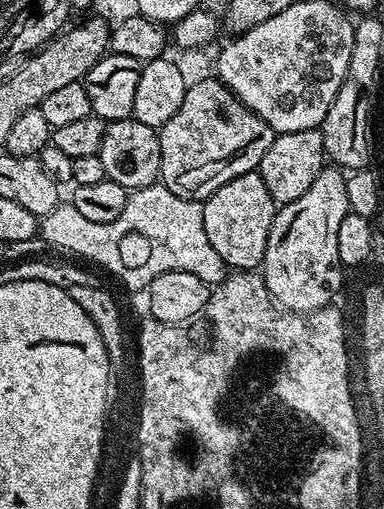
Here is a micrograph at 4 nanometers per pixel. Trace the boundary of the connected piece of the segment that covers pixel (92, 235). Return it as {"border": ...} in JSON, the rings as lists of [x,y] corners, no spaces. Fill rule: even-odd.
{"border":[[[160,182],[130,191],[123,214],[106,224],[91,222],[91,218],[83,218],[75,210],[73,203],[62,202],[51,214],[40,217],[39,236],[53,248],[66,248],[82,256],[77,257],[82,261],[94,260],[98,269],[106,268],[111,275],[118,276],[129,290],[148,288],[155,277],[171,270],[195,274],[195,278],[203,278],[210,286],[221,283],[227,275],[227,265],[215,254],[207,230],[203,230],[201,204],[171,194]]]}

